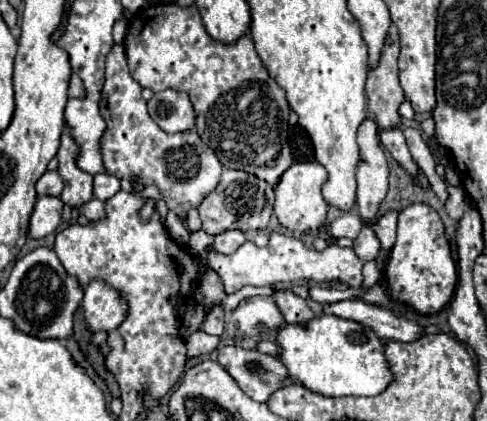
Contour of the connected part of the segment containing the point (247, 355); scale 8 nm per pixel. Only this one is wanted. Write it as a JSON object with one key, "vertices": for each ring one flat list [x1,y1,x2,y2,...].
{"vertices":[[222,347,218,351,218,363,234,377,240,389,258,403,266,403,290,377,282,361,240,347]]}

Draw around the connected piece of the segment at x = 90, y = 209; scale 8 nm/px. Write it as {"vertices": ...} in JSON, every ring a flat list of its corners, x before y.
{"vertices":[[90,199,90,201,82,203,76,211,78,211,80,215,86,215,86,217,92,219,92,221,98,221,100,217,104,217,104,203,98,201,98,199]]}

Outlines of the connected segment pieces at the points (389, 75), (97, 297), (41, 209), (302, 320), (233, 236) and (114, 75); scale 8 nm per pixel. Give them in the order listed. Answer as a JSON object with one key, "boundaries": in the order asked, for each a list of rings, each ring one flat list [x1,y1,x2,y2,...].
{"boundaries":[[[390,25,378,67,368,73,366,97,368,97,368,117,372,117,378,127,392,129,400,123,398,105,404,101,404,91,398,83,398,53,400,39,396,25]],[[96,279,84,291,84,323,90,331,112,331,124,321,126,305,104,281]],[[40,197,30,215,28,237,44,239,46,235,50,235,60,225,62,205,64,203,58,197]],[[282,289,282,291,276,291,272,295,272,299,278,303,282,315,284,315,284,321,286,323,296,323,296,325,306,325,308,321,314,319,314,311,308,307,306,299,302,297,296,297,292,291,288,289]],[[232,229,232,231,224,231,220,235,216,235,216,241,214,241,214,249,220,251,220,253,234,253,242,243,246,241,244,233,238,231,238,229]],[[114,45,106,57,106,83,100,99,100,113,106,119,106,131,102,137,102,157,106,173,122,179,132,179,138,175,144,185,158,185,164,195,166,205,180,217,186,217,190,207,198,207,200,201,216,189,222,173,222,163,218,161,212,147,208,147,200,135,190,129,184,133,166,133,146,111,146,101,140,95,142,87,132,79,124,45]]]}

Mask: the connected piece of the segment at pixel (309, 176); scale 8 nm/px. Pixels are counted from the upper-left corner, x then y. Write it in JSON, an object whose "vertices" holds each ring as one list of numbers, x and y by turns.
{"vertices":[[316,161,314,163,292,163,284,171,278,185,274,187,274,193,276,193,274,213,282,227,286,227,292,233,304,233,304,231,316,231,320,225,324,225,328,205,322,199,320,187,326,175,328,175,326,169]]}

